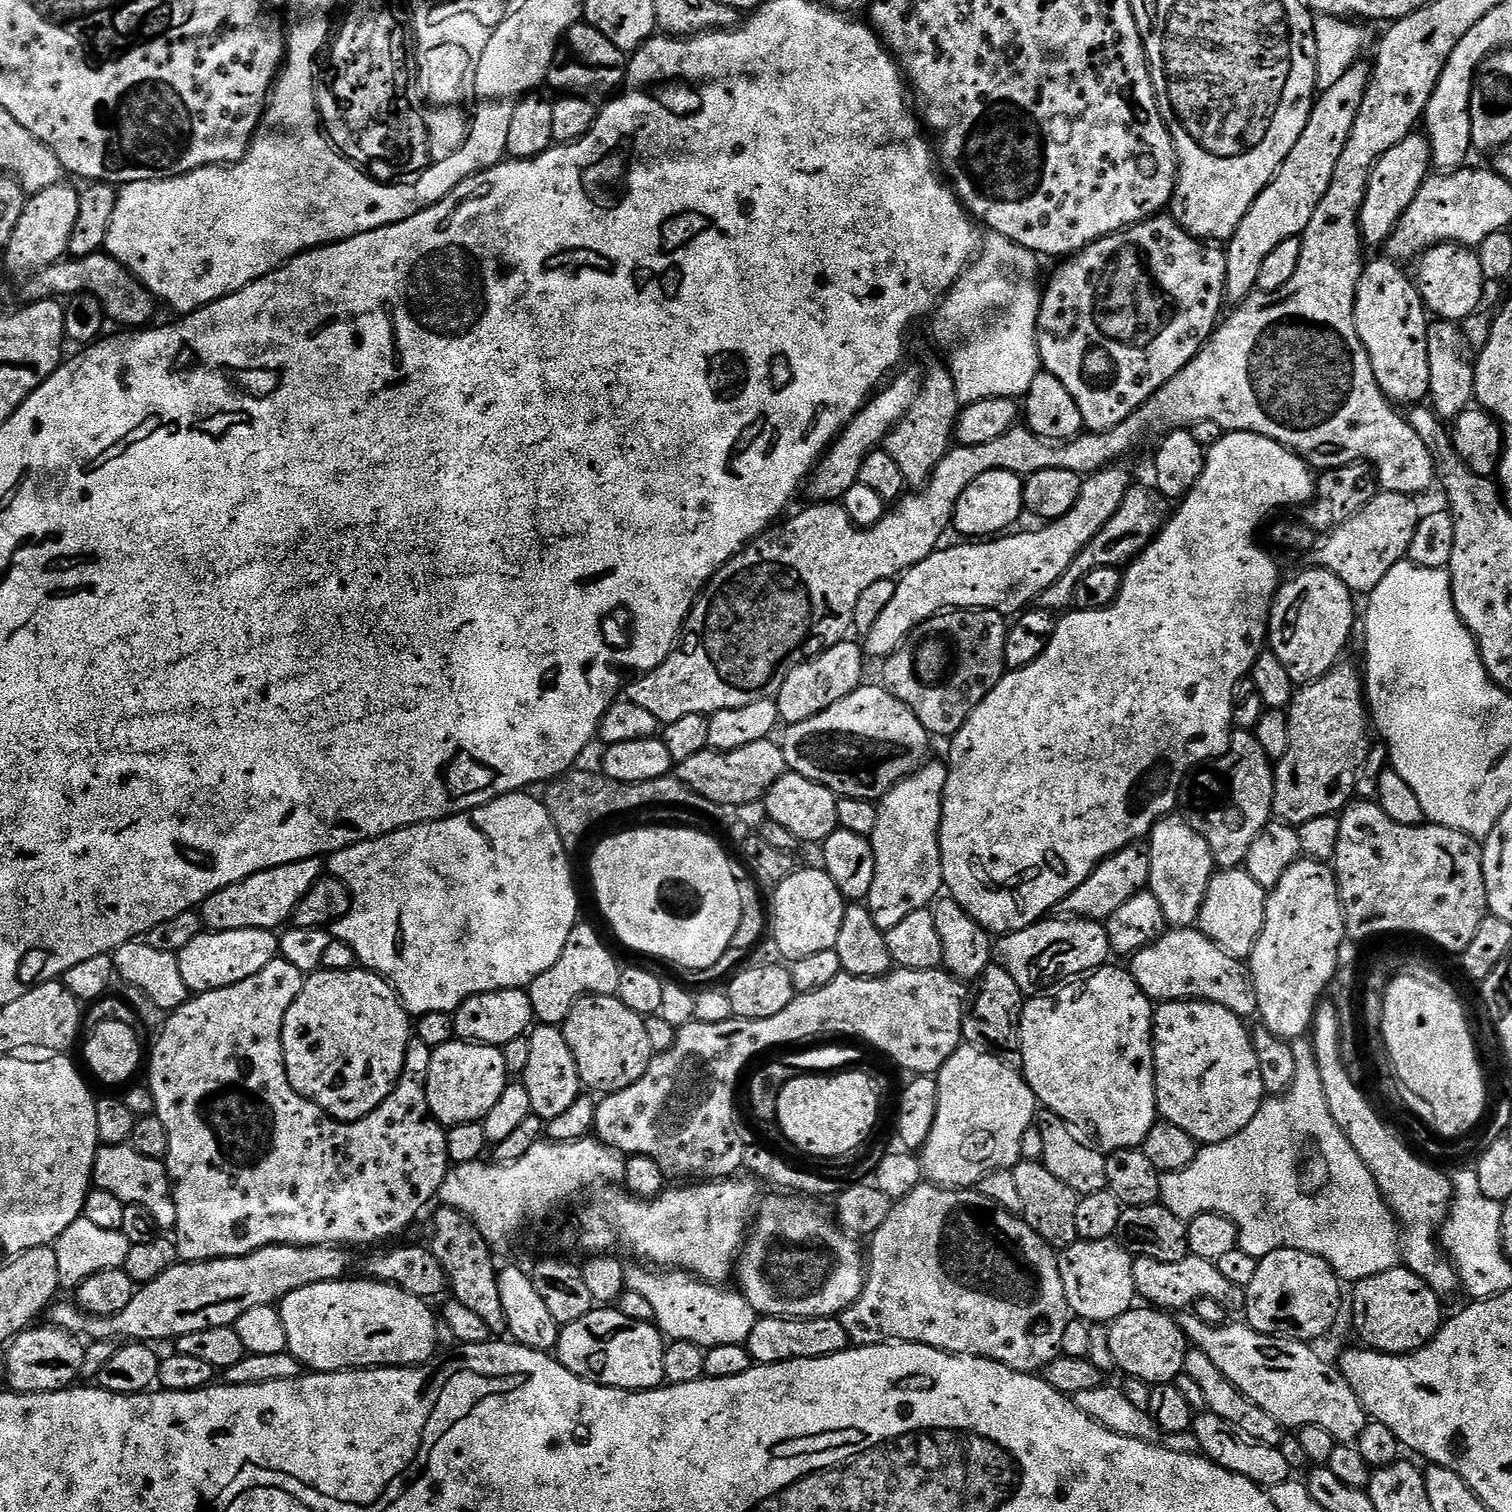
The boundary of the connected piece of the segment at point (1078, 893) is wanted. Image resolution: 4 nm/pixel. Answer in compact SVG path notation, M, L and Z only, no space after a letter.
M1133 846L1116 852L1101 862L1090 874L1090 878L1086 878L1086 882L1082 882L1082 886L1078 886L1078 890L1074 890L1058 905L1059 915L1064 918L1107 921L1108 917L1114 914L1114 910L1126 906L1126 902L1130 902L1130 898L1134 898L1139 892L1147 889L1150 868L1151 854L1147 847Z

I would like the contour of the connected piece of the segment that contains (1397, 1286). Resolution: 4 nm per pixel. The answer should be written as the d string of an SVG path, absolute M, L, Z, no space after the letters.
M1397 1266L1359 1281L1352 1296L1352 1324L1369 1349L1407 1356L1424 1348L1440 1330L1441 1297L1417 1272Z

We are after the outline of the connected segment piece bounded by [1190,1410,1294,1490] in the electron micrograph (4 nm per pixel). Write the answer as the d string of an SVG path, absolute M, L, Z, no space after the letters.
M1207 1410L1199 1413L1193 1419L1190 1431L1196 1439L1197 1449L1209 1460L1236 1476L1250 1478L1250 1482L1260 1485L1265 1490L1284 1484L1293 1475L1294 1470L1286 1462L1280 1447L1266 1446L1262 1442L1254 1442L1254 1438L1246 1438L1246 1434L1234 1430L1234 1426L1230 1426L1226 1418L1218 1418L1218 1414Z

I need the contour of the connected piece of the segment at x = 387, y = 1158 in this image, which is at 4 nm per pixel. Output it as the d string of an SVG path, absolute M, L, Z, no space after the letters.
M277 958L270 962L270 966L266 966L266 970L258 970L258 974L254 974L254 978L246 978L246 982L238 982L234 986L226 986L219 988L213 992L202 992L193 995L186 1003L175 1012L167 1017L168 1020L164 1024L164 1029L160 1032L160 1037L156 1040L156 1045L152 1048L152 1061L147 1061L146 1072L148 1068L147 1087L152 1089L154 1094L154 1102L156 1110L154 1115L162 1122L162 1126L166 1126L166 1134L170 1134L170 1150L168 1151L167 1166L168 1174L172 1178L172 1197L176 1203L176 1226L174 1229L174 1243L176 1245L177 1257L185 1264L199 1264L202 1260L229 1260L235 1256L249 1256L251 1252L257 1252L263 1248L272 1248L275 1244L291 1244L293 1248L309 1248L310 1246L318 1246L319 1244L335 1244L337 1246L353 1246L352 1244L372 1244L375 1240L388 1240L391 1236L399 1234L403 1228L408 1228L416 1220L416 1215L427 1206L431 1200L435 1201L440 1194L440 1187L446 1178L450 1167L448 1151L446 1150L447 1131L442 1127L439 1120L435 1120L432 1111L428 1105L428 1071L430 1070L430 1062L432 1061L432 1048L426 1046L426 1042L412 1038L409 1039L408 1049L406 1050L406 1062L404 1063L404 1073L400 1076L400 1081L396 1083L392 1093L389 1094L381 1104L374 1109L369 1116L361 1120L353 1120L345 1122L336 1120L328 1112L323 1112L319 1106L312 1100L307 1100L305 1096L299 1096L298 1093L290 1086L290 1078L286 1074L286 1066L284 1065L284 1051L282 1050L282 1026L286 1018L286 1010L290 1010L290 1006L294 1006L294 1002L298 998L298 994L302 994L306 974L302 970L298 970L298 966L290 966L290 962L286 962L282 958Z

